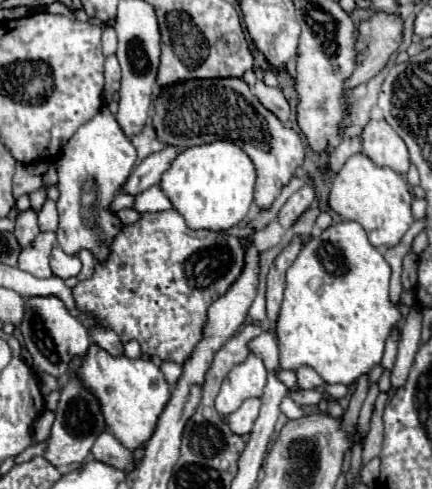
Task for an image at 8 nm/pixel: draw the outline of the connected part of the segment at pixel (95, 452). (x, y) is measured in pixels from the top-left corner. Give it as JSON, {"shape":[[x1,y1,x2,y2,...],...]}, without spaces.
{"shape":[[103,432,93,448,91,448,91,456,95,460,101,460,105,464,111,464,115,468,125,468,125,470,133,470,133,454,109,432]]}

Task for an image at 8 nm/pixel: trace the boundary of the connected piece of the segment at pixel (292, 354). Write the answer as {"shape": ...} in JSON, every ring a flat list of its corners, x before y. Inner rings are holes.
{"shape":[[357,222,331,224,317,238,307,240,297,260,287,270,281,312,275,324,281,368,297,370,303,364,309,364,327,384,339,382,349,386,379,364,385,340,391,328,401,320,399,308,389,300,389,276,391,268,387,260,371,246,363,226]]}

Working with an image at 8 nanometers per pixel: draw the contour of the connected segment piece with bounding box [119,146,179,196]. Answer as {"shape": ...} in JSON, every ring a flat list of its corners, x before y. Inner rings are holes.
{"shape":[[165,146,165,150,147,156,139,166,133,168,133,172,129,174,127,182,123,184,123,188,121,188,119,192,137,196,137,194,141,194,143,190,159,184,159,178,161,178,163,172,169,168,169,164,175,160,177,152,179,152,179,150,177,150,175,146]]}

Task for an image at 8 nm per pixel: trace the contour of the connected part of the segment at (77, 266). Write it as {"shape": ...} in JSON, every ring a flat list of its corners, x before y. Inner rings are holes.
{"shape":[[55,246,51,252,51,270,57,278,65,280,81,272,81,260,77,254,65,254,59,246]]}

